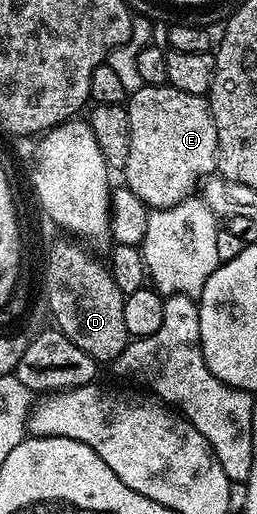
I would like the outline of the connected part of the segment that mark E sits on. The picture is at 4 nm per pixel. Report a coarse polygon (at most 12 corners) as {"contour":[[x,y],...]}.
{"contour":[[131,91],[122,182],[152,210],[216,170],[203,94]]}

